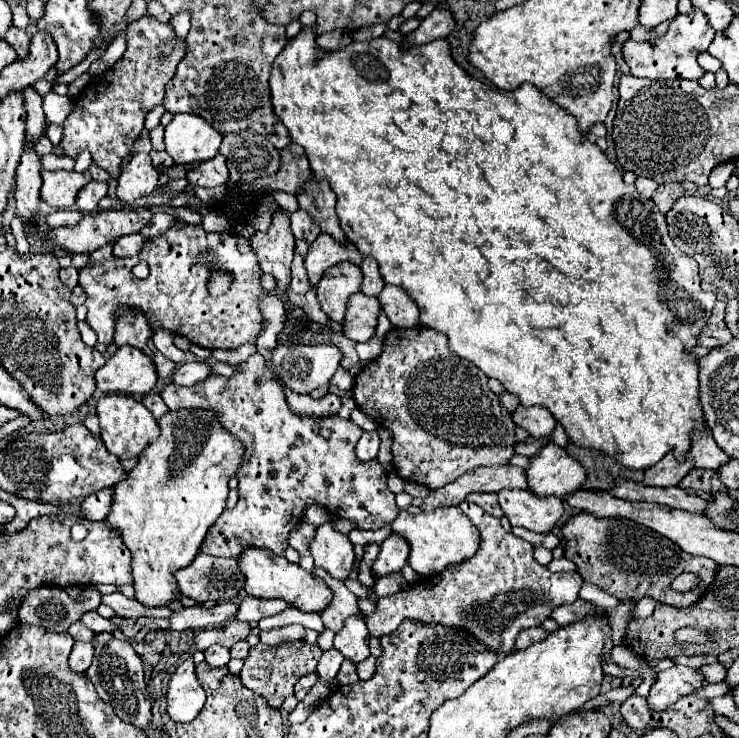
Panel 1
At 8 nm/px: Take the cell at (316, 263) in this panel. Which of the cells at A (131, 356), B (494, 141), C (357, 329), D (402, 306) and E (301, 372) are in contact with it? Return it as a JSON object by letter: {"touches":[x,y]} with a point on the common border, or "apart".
{"A":"apart","B":{"touches":[355,246]},"C":"apart","D":"apart","E":"apart"}

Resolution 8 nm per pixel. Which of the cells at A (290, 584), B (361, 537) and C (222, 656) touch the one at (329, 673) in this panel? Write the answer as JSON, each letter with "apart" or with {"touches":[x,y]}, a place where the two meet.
{"A":"apart","B":"apart","C":"apart"}

